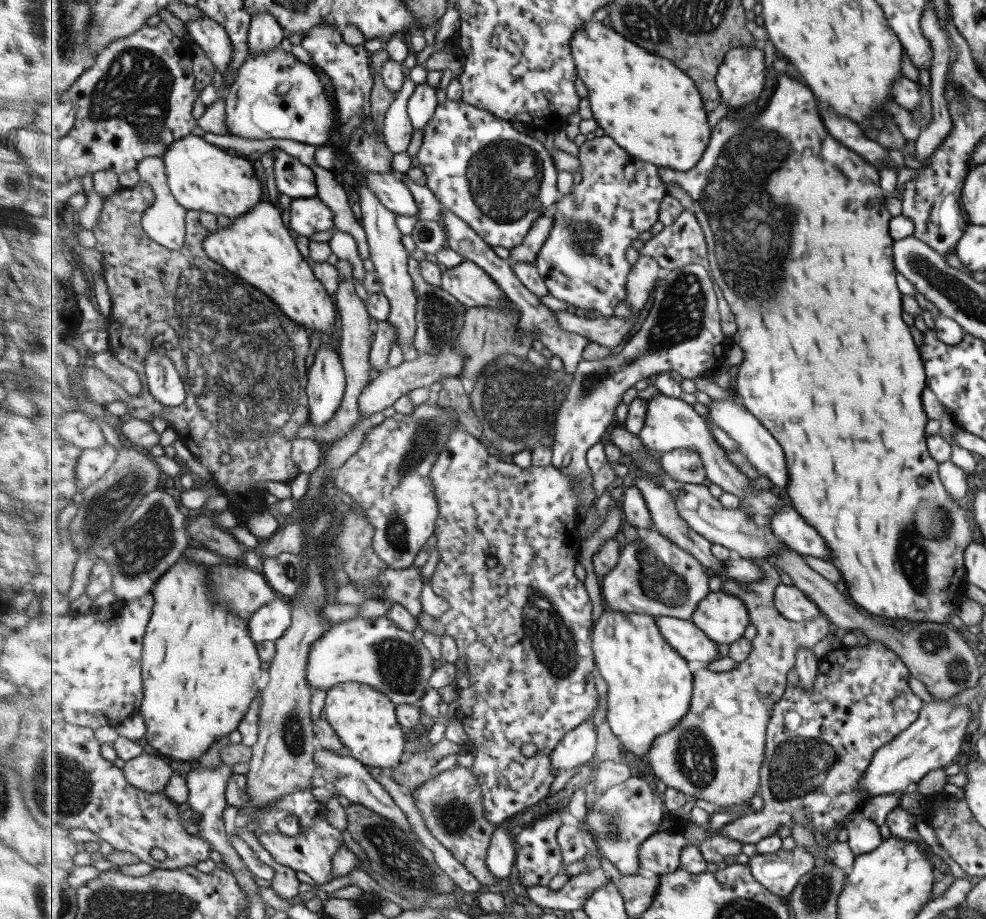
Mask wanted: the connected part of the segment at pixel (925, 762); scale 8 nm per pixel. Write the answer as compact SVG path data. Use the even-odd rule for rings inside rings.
M949 701L922 702L916 720L909 724L894 740L883 744L873 754L864 779L856 790L866 792L865 799L883 794L903 792L909 785L915 785L929 771L945 769L959 753L965 728L970 722L969 705L953 704Z

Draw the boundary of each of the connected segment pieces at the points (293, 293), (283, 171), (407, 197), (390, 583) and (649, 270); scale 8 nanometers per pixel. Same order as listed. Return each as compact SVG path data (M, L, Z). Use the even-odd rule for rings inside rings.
M269 200L259 201L249 212L235 217L225 229L214 230L205 238L203 247L212 260L272 298L287 316L311 332L315 342L335 330L336 302L299 252L279 208Z
M273 149L273 158L274 180L279 192L291 198L319 196L319 184L309 166L280 149Z
M393 172L388 174L367 174L369 187L377 193L383 204L401 216L420 218L420 205L411 189Z
M387 567L379 575L381 590L387 592L391 603L401 604L412 616L423 613L421 606L421 590L423 590L423 576L421 567L409 567L399 570Z
M640 256L639 260L632 266L632 272L628 279L628 298L625 302L632 310L637 312L643 310L647 304L651 290L656 289L656 285L664 275L659 262L651 256Z

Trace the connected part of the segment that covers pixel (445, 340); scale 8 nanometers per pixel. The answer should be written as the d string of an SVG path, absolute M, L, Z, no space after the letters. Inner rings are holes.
M410 258L408 272L414 281L416 294L418 295L417 331L415 331L415 337L413 337L415 349L423 355L438 355L453 349L457 338L461 336L469 309L447 290L427 282L421 273L420 262L417 262L417 260Z

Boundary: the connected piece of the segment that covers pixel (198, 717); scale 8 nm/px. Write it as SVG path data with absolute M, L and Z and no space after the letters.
M181 556L156 582L152 592L155 608L144 638L144 699L139 711L148 729L146 745L168 760L197 763L217 739L238 730L244 721L251 703L260 694L257 680L263 676L264 662L259 658L249 621L215 601L208 564Z

